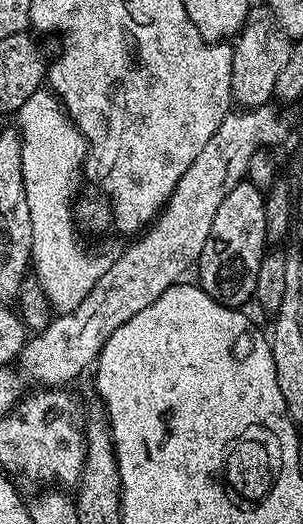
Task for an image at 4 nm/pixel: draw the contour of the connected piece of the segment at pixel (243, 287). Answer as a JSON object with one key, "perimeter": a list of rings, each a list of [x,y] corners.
{"perimeter":[[[247,181],[230,189],[230,193],[226,193],[226,201],[222,201],[218,214],[214,216],[210,235],[202,249],[198,262],[198,286],[210,297],[214,297],[214,301],[227,307],[243,308],[243,303],[256,294],[258,269],[268,239],[264,196],[265,192],[259,191],[253,183]]]}

